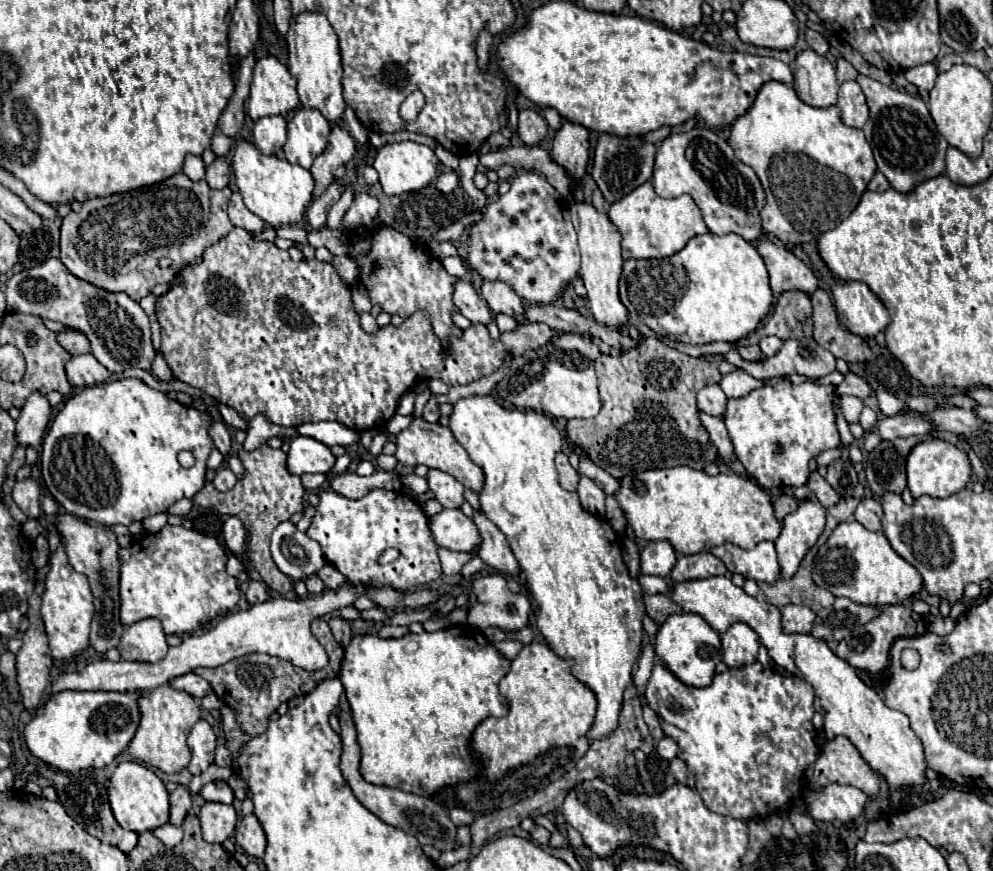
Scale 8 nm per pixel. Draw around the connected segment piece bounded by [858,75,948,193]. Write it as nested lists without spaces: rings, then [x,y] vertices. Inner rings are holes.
[[[860,75],[858,83],[864,91],[864,95],[868,97],[868,105],[870,105],[870,123],[872,123],[872,131],[866,133],[868,143],[872,145],[874,151],[874,159],[878,169],[886,175],[886,179],[890,181],[890,185],[896,191],[908,193],[912,191],[920,181],[930,179],[930,177],[938,177],[944,173],[944,155],[948,149],[948,141],[936,131],[936,125],[932,121],[932,117],[928,119],[928,107],[924,105],[922,99],[914,99],[902,91],[890,89],[888,85],[882,85],[870,77]],[[892,97],[906,97],[906,107],[904,103],[892,99]],[[892,115],[902,115],[906,119],[894,119]]]

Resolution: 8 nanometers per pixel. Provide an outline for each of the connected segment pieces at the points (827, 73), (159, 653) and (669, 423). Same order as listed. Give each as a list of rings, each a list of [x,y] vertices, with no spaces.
[[[804,49],[792,69],[798,75],[798,69],[804,69],[806,73],[806,85],[800,87],[800,83],[794,85],[798,97],[812,105],[812,107],[830,107],[836,105],[836,95],[838,95],[838,79],[836,79],[836,69],[832,63],[818,55],[814,49]]]
[[[142,619],[126,629],[122,635],[122,647],[134,661],[156,663],[166,657],[168,643],[158,619]]]
[[[656,335],[646,337],[638,347],[618,357],[600,355],[600,359],[596,361],[596,373],[598,373],[602,409],[592,419],[570,419],[566,425],[568,439],[574,445],[578,445],[596,465],[600,465],[604,471],[608,471],[616,479],[630,473],[640,473],[646,469],[664,469],[664,467],[676,467],[676,465],[706,469],[710,463],[718,459],[718,451],[716,455],[712,453],[714,447],[710,443],[708,431],[704,429],[704,425],[700,425],[696,393],[704,385],[720,383],[722,375],[718,371],[718,365],[722,361],[724,361],[724,355],[716,355],[714,361],[690,357],[686,353],[680,353],[674,347],[668,347]]]

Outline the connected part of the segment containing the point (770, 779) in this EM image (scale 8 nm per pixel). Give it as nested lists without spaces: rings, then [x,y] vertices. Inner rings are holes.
[[[758,661],[742,669],[716,673],[712,685],[704,689],[684,685],[662,663],[656,663],[644,697],[664,721],[664,733],[678,743],[678,757],[696,777],[696,791],[700,793],[702,801],[710,811],[718,815],[730,815],[742,821],[766,819],[768,815],[772,815],[772,811],[784,807],[790,799],[794,799],[794,793],[800,793],[806,767],[812,767],[816,763],[816,757],[820,755],[812,725],[812,685],[808,685],[800,677],[788,677],[772,669],[764,669]]]

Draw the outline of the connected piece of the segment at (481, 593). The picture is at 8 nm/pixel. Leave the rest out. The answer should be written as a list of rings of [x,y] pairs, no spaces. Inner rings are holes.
[[[498,573],[488,575],[488,577],[478,577],[476,581],[464,583],[470,589],[476,591],[478,603],[468,611],[468,625],[476,629],[486,629],[486,627],[498,627],[508,633],[516,633],[522,627],[528,625],[528,613],[530,613],[530,601],[522,593],[512,593],[506,585],[506,579]]]

